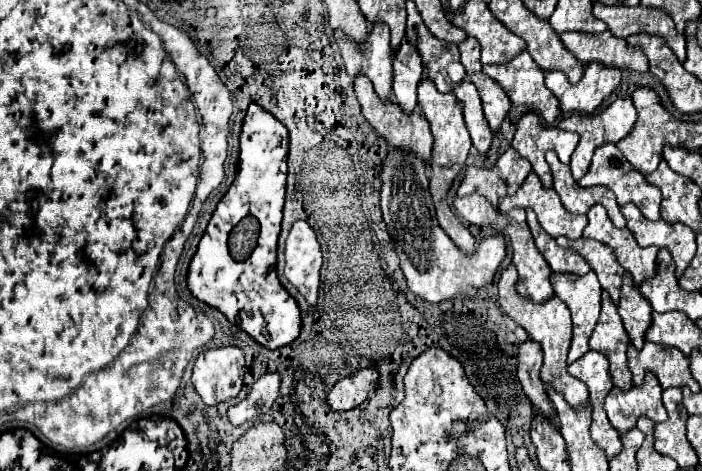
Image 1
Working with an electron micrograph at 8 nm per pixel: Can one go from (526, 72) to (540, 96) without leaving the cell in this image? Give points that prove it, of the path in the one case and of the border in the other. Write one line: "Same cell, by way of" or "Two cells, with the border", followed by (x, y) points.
Same cell, by way of (539, 81)

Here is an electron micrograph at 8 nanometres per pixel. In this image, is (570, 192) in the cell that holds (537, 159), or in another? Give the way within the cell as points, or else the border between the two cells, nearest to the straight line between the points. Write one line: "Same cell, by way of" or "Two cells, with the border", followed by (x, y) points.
Two cells, with the border (553, 188), (553, 177), (545, 154), (549, 150), (554, 150), (562, 163), (569, 164)

